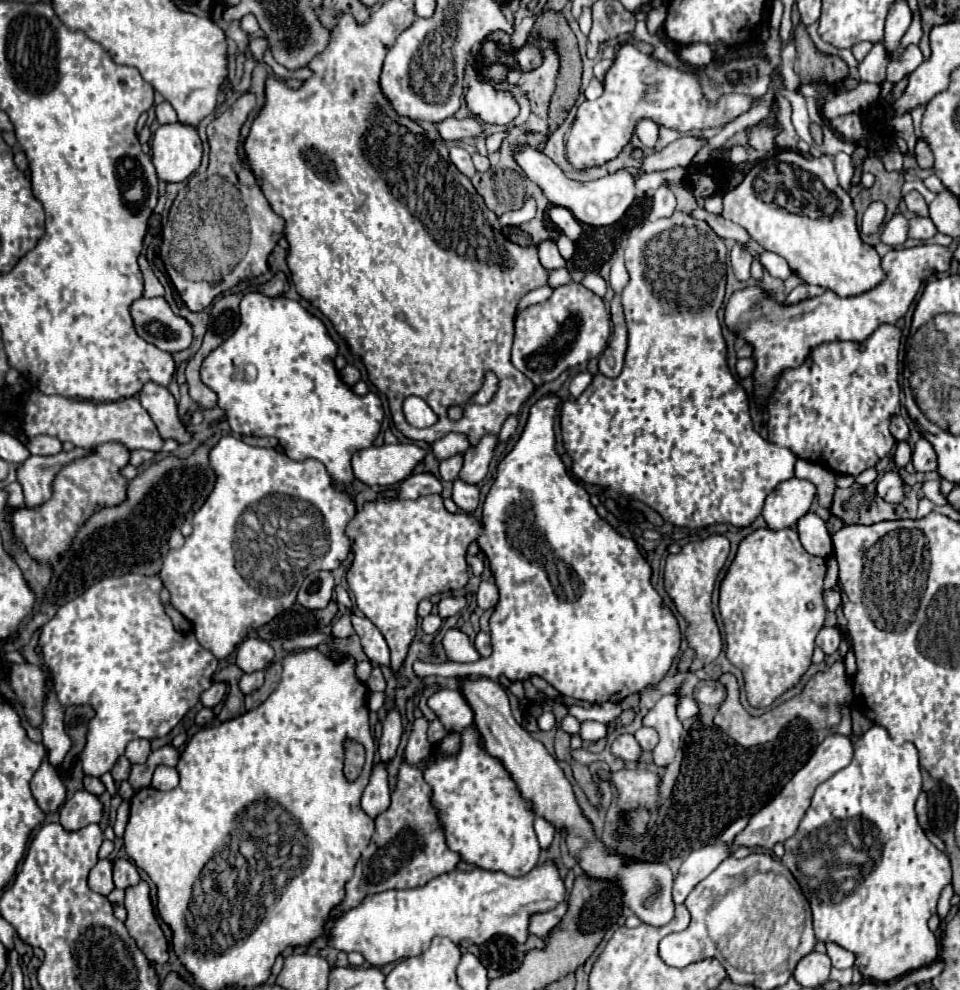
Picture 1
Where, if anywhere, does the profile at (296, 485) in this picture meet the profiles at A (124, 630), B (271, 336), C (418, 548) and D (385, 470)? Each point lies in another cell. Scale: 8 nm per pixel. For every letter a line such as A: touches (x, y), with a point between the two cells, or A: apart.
A: touches (204, 647)
B: touches (316, 460)
C: touches (346, 533)
D: apart

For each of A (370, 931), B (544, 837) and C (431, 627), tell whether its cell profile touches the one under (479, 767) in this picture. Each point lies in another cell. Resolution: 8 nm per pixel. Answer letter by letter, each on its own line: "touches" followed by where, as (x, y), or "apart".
A: touches (505, 872)
B: touches (535, 834)
C: apart

